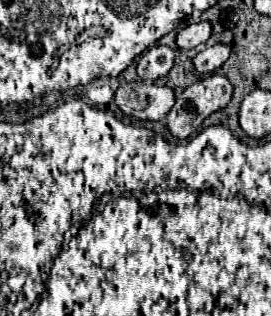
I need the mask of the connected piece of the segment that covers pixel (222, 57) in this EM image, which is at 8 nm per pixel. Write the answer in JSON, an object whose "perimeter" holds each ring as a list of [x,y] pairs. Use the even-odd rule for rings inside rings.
{"perimeter":[[[213,44],[213,46],[205,48],[203,52],[199,52],[193,58],[193,66],[195,66],[197,72],[209,74],[209,72],[213,72],[215,68],[219,68],[229,58],[229,52],[231,52],[229,46],[225,46],[225,44]]]}

